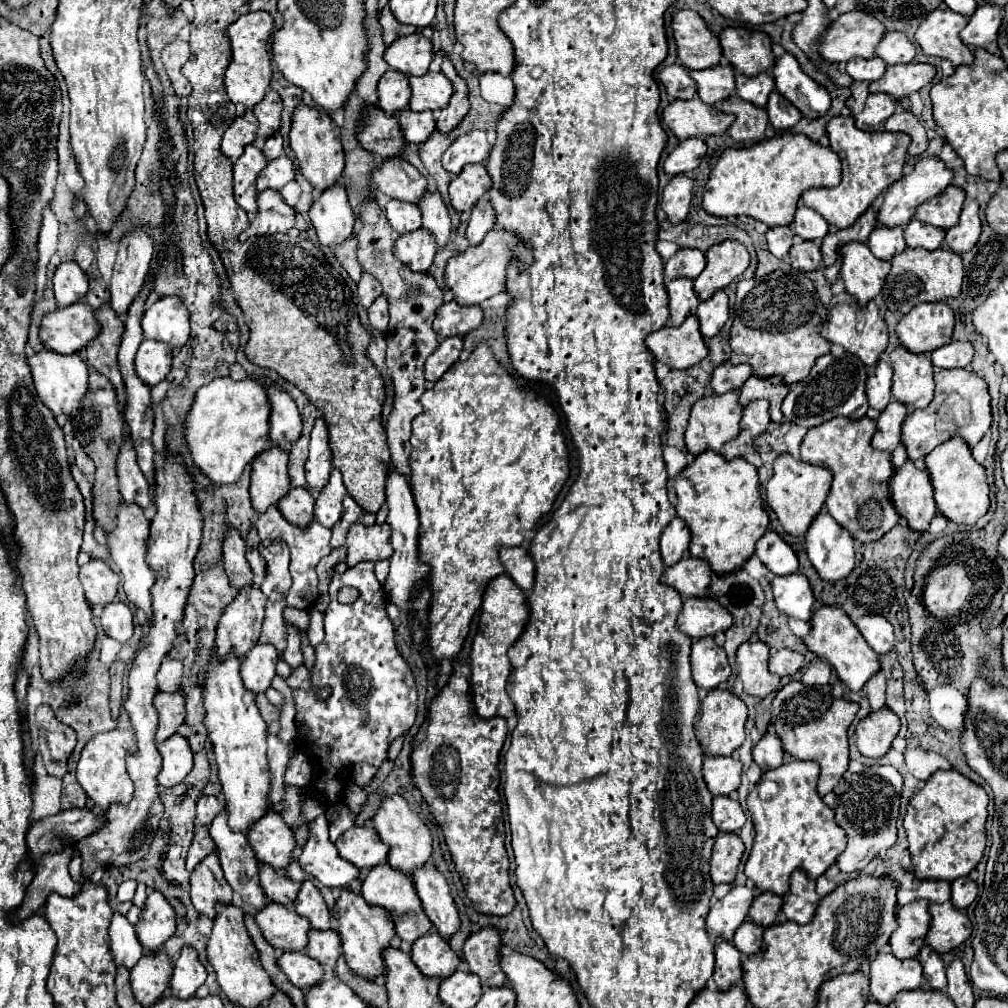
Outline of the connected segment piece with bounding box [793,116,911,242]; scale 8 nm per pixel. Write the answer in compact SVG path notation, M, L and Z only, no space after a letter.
M851 116L831 118L827 122L827 136L831 140L831 148L843 160L843 180L839 186L833 188L807 190L803 194L805 206L797 208L797 216L793 222L795 232L803 240L813 240L813 242L821 242L827 236L829 224L835 224L837 228L849 228L887 186L891 186L903 176L901 170L907 158L907 146L911 142L909 136L901 132L863 132L855 128Z

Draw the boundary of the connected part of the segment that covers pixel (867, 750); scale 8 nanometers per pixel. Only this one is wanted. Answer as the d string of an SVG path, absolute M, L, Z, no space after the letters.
M881 708L863 718L857 728L857 748L867 758L881 758L891 748L893 738L899 732L899 716L889 708Z

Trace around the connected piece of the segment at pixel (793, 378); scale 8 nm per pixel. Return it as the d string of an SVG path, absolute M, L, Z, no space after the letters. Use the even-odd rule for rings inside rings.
M775 270L775 272L771 272L771 274L763 276L763 278L751 278L751 280L743 280L743 282L737 284L737 302L735 302L735 308L733 308L733 310L735 310L735 320L733 320L733 328L731 328L731 358L729 358L729 360L731 360L733 364L741 364L741 362L745 362L745 364L749 364L749 366L753 368L753 376L741 386L741 404L745 406L745 404L749 404L749 402L753 402L753 400L759 400L759 398L769 400L769 402L771 402L771 420L773 420L773 422L781 422L781 418L783 418L783 414L781 414L781 402L785 400L785 396L787 396L789 390L791 390L787 384L795 384L795 382L799 382L799 380L805 380L805 378L809 376L809 372L811 372L815 360L817 360L819 356L827 354L829 348L831 348L831 342L825 340L825 338L817 332L817 326L819 326L819 322L823 320L823 318L821 318L821 312L819 312L819 306L823 306L823 304L821 304L821 300L815 298L815 292L817 292L817 290L815 290L813 282L811 282L803 272L797 272L797 270L791 270L791 272ZM811 298L815 298L813 304L817 302L817 306L815 306L813 310L809 310L809 306L807 306L807 302L809 302Z

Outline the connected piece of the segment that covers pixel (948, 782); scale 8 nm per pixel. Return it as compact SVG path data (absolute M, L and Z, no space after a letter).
M937 770L909 800L903 818L915 876L919 880L951 882L951 902L957 910L965 910L977 898L977 884L961 876L969 876L985 854L987 802L987 792L961 772Z

